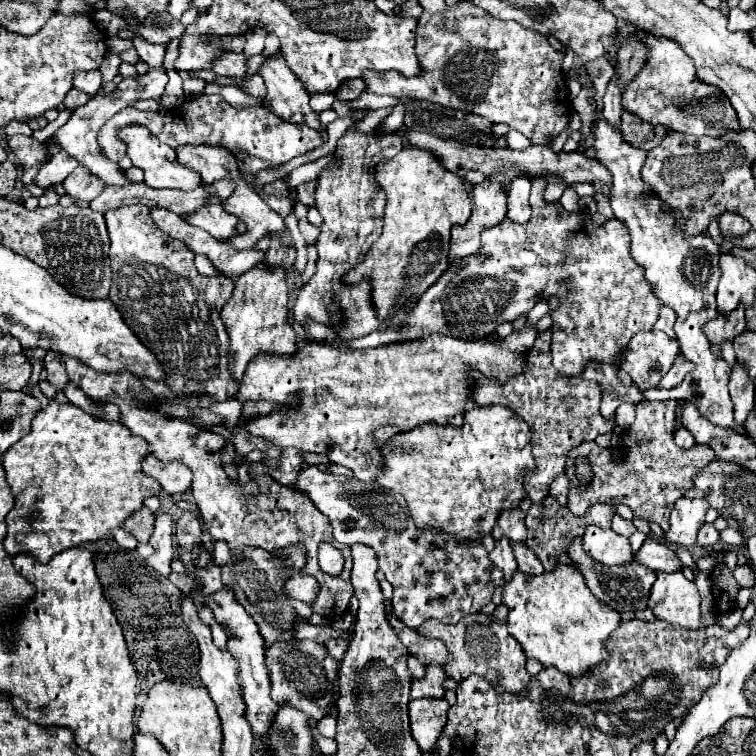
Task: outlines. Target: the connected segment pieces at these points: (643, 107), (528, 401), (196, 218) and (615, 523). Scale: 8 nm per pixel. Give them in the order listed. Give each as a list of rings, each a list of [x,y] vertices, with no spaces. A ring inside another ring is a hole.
[[[628,23],[622,29],[618,29],[616,37],[604,39],[604,45],[606,47],[610,47],[610,45],[620,47],[624,43],[624,39],[634,33],[640,39],[646,39],[646,43],[650,47],[650,55],[648,55],[644,69],[636,75],[636,79],[622,93],[624,109],[628,109],[630,113],[636,113],[640,119],[644,119],[652,125],[660,123],[668,129],[674,129],[680,133],[692,133],[696,137],[702,137],[702,135],[718,137],[718,135],[724,135],[724,131],[740,129],[736,111],[730,105],[728,97],[718,87],[702,83],[694,75],[692,59],[688,55],[684,55],[684,51],[676,43],[672,43],[672,39],[648,35]]]
[[[550,329],[538,333],[534,345],[530,347],[528,363],[532,363],[532,371],[528,375],[520,375],[520,379],[512,379],[512,383],[506,383],[504,387],[496,387],[496,383],[484,383],[484,387],[476,391],[476,405],[504,405],[532,427],[536,473],[534,477],[526,477],[524,485],[528,499],[534,503],[548,495],[550,483],[564,471],[564,461],[570,449],[582,441],[594,441],[600,433],[608,433],[612,429],[612,425],[600,415],[602,387],[594,387],[584,381],[576,385],[576,381],[568,381],[554,371],[550,359],[550,335]]]
[[[206,187],[206,191],[212,197],[210,207],[204,207],[204,211],[196,211],[192,215],[184,215],[184,219],[196,227],[202,227],[204,231],[208,231],[212,237],[216,237],[220,241],[224,237],[234,237],[238,219],[222,209],[222,199],[216,197],[212,187]]]
[[[614,515],[614,519],[612,519],[612,529],[614,529],[618,535],[624,535],[624,537],[630,537],[630,535],[636,531],[636,527],[632,525],[632,521],[626,521],[626,519],[618,517],[618,515]]]

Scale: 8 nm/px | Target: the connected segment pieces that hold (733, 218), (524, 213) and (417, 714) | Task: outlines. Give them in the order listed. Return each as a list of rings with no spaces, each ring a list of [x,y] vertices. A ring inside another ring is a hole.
[[[724,213],[724,215],[720,215],[718,223],[720,223],[720,231],[724,237],[742,237],[744,233],[748,233],[752,229],[748,219],[744,219],[738,213]]]
[[[526,175],[516,177],[508,189],[508,213],[506,217],[512,221],[528,221],[530,219],[530,205],[528,205],[528,195],[530,195],[530,179]]]
[[[444,697],[410,701],[410,707],[408,707],[410,729],[412,729],[412,737],[416,739],[422,751],[428,751],[436,743],[446,723],[448,707],[450,705]]]

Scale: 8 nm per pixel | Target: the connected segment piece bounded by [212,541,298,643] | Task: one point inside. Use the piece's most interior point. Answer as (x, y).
(257, 582)

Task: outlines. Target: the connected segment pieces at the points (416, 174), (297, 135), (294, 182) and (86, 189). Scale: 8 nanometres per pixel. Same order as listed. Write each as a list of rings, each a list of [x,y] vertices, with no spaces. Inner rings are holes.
[[[406,145],[400,155],[394,159],[384,159],[374,167],[378,185],[386,191],[386,207],[384,207],[384,231],[380,239],[370,247],[366,259],[344,275],[344,283],[358,283],[360,279],[372,281],[372,301],[378,309],[378,315],[384,319],[388,311],[396,303],[416,303],[420,295],[436,283],[436,279],[448,269],[448,241],[450,241],[450,227],[464,225],[472,213],[472,197],[466,189],[466,179],[456,173],[448,171],[436,155],[424,151],[420,147]]]
[[[198,95],[198,97],[184,101],[178,109],[172,109],[172,111],[150,113],[150,111],[138,111],[134,107],[126,107],[124,111],[116,113],[98,131],[98,143],[100,143],[102,151],[106,151],[108,159],[120,161],[122,157],[126,157],[126,145],[118,137],[118,131],[124,125],[134,125],[134,123],[148,127],[162,143],[166,143],[170,147],[180,147],[186,143],[216,145],[216,147],[228,149],[230,153],[246,153],[250,157],[258,157],[262,161],[276,163],[276,165],[286,163],[298,155],[312,151],[314,147],[322,145],[320,131],[312,131],[310,127],[304,127],[298,123],[288,123],[288,121],[280,119],[278,115],[274,115],[264,105],[236,109],[230,103],[226,103],[224,97],[220,97],[220,95]]]
[[[322,157],[318,161],[312,161],[312,163],[304,163],[300,167],[296,167],[292,173],[288,173],[288,177],[284,179],[286,187],[288,189],[296,189],[300,183],[306,183],[306,181],[312,181],[312,179],[318,179],[322,169],[332,161],[332,157]]]
[[[76,167],[64,181],[62,181],[66,195],[72,197],[74,201],[92,201],[96,199],[102,191],[104,191],[104,183],[100,183],[100,179],[96,179],[88,169],[84,167]]]

